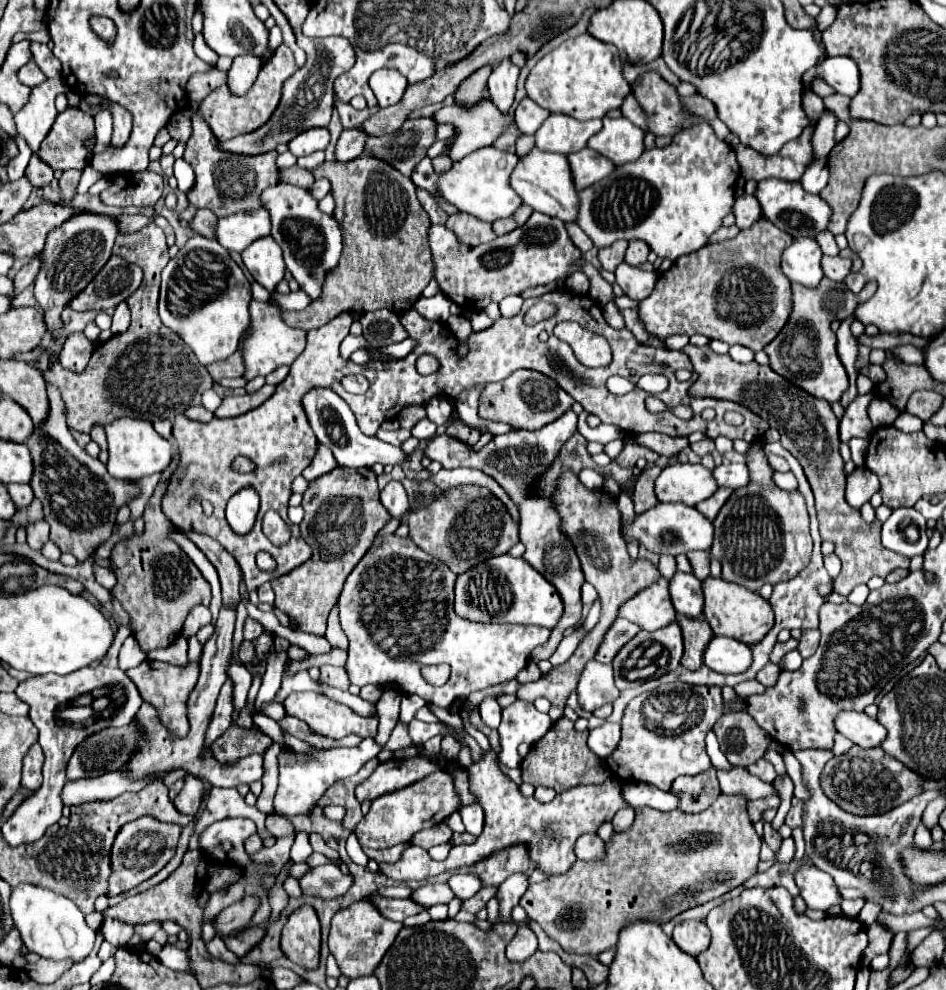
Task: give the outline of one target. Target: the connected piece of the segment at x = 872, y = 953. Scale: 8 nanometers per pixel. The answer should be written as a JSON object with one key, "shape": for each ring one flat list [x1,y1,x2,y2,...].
{"shape":[[877,922,867,928,867,936,869,936,869,944,867,944,865,952,863,952,863,966,869,966,869,962,871,962,875,956,887,954,889,944,891,944,891,938,893,938,893,934,887,932,887,930,885,930,881,924,877,924]]}

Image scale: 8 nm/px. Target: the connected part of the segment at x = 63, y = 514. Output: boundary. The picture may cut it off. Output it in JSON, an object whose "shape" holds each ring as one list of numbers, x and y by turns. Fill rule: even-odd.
{"shape":[[47,386,47,394,49,394,49,418,33,432,33,436,29,438,27,446,31,450,33,456,33,464,35,464,35,474,31,480,31,488,35,492,35,498,39,498,43,502,43,510,45,510,45,522,49,522,51,526,51,534,49,540,55,542,59,546,61,552,69,552,73,554,79,562,85,562,93,550,109,538,111,528,115,524,115,514,117,510,127,504,129,498,137,496,137,488,133,486,133,482,125,482,125,480,117,480,113,478,105,464,99,462,99,458,89,456,71,436,67,424,65,424,65,406,63,400,57,392,55,386]]}

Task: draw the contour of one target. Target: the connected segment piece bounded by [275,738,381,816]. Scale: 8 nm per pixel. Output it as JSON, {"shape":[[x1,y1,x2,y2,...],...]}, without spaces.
{"shape":[[373,738,361,740,355,748,335,748,335,750,323,750,313,752,305,760,289,758,285,754,279,754,279,788,275,794,275,812,281,816,307,816,317,806,319,798,325,794,333,782,341,778,349,778,357,774,357,770,369,760,375,758,381,752,381,746,375,744]]}

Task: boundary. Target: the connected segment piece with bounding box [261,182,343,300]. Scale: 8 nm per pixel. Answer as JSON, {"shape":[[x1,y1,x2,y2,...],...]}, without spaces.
{"shape":[[281,182,273,188,267,188,261,194,261,200,263,200,263,208,267,208,271,214,271,222,273,222,271,236,283,248,287,270,299,282,301,290,305,290,315,300,321,294,321,282,325,274,337,266,341,256,343,246,341,246,339,224,335,222,333,216,319,212,317,202,311,198,307,190,291,184]]}

